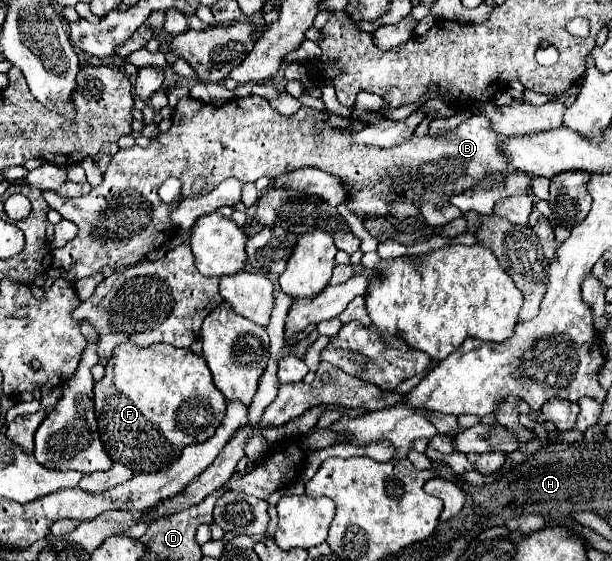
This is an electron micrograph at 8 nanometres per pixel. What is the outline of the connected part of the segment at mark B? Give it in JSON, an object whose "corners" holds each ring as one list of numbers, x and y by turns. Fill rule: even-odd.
{"corners":[[258,95,234,97,220,107,212,107,210,103,196,101,192,97,182,97,172,115,172,127,166,133,160,133,150,141,150,147,130,147,120,149,106,169,106,175,98,187,94,187,84,197,60,197,54,191,44,191,46,203,56,209,64,219,78,225,78,235,68,241,62,249,56,249,54,265,62,267,64,271,74,275,74,281,92,277,102,271,102,267,112,267,114,271,126,265,136,265,146,259,146,255,154,249,164,247,178,235,178,229,170,221,170,213,176,205,166,205,158,197,158,187,168,177,176,177,182,181,182,197,190,197,192,189,190,183,198,175,206,177,208,189,214,189,228,177,236,177,244,183,256,181,262,175,278,177,282,173,290,173,302,167,318,167,342,179,350,191,350,211,362,217,378,217,390,213,390,203,394,201,434,201,442,205,446,195,462,193,474,187,484,175,486,169,492,171,492,179,498,185,510,173,508,157,504,155,502,135,498,135,492,127,492,121,484,115,472,115,470,119,462,121,450,135,444,137,416,137,412,135,402,145,392,149,378,149,378,147,356,147,352,141,352,133,342,129,328,129,324,125,324,113,314,111,310,107,300,107,298,113,286,117,280,115,270,107,270,103]]}

